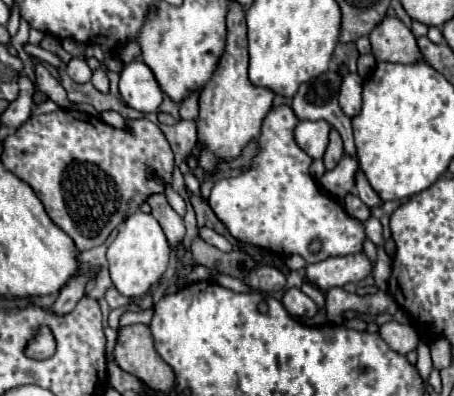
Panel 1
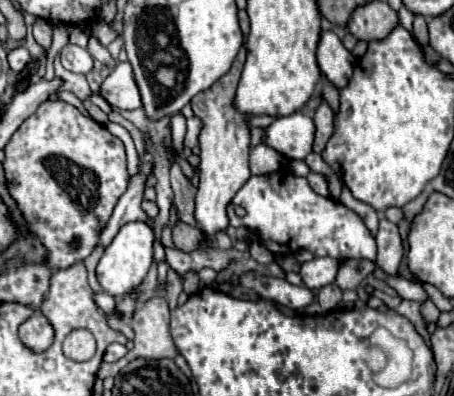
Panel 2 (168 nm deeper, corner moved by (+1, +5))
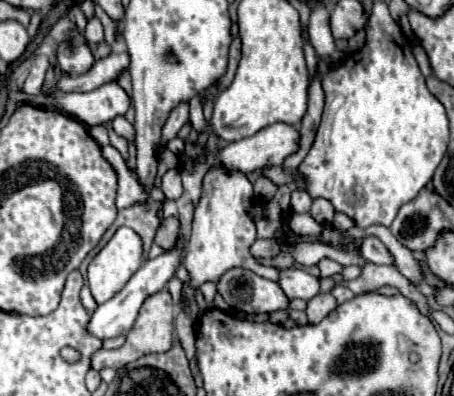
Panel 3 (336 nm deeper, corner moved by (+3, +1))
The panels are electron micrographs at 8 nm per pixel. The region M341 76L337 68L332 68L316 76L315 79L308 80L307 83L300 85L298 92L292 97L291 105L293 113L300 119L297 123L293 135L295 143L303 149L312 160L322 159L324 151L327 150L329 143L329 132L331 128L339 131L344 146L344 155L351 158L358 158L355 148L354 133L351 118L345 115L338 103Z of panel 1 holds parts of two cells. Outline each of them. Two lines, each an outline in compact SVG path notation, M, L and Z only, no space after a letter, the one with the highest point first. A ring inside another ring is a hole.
M332 68L300 85L292 97L293 113L300 120L327 121L339 131L344 146L344 155L358 158L355 148L351 118L345 115L338 103L341 76L337 68Z
M300 120L293 135L295 143L303 149L312 160L322 159L329 143L329 132L332 125L327 121Z

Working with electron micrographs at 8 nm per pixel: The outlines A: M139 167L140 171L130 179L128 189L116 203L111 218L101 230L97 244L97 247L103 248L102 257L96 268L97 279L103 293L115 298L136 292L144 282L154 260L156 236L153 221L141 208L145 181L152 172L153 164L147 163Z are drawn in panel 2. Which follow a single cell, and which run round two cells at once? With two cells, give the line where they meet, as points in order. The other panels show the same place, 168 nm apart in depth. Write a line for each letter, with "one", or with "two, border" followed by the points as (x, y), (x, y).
A: two, border (152, 225), (141, 219), (128, 221), (103, 249)

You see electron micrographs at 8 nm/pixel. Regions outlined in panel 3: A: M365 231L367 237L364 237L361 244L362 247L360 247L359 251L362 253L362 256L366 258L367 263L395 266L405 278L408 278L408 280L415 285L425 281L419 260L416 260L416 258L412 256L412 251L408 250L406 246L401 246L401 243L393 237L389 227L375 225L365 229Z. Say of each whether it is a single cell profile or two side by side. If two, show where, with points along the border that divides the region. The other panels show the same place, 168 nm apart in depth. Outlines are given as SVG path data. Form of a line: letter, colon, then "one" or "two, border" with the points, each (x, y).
A: two, border (367, 235), (375, 235), (384, 244), (393, 256), (395, 265)

